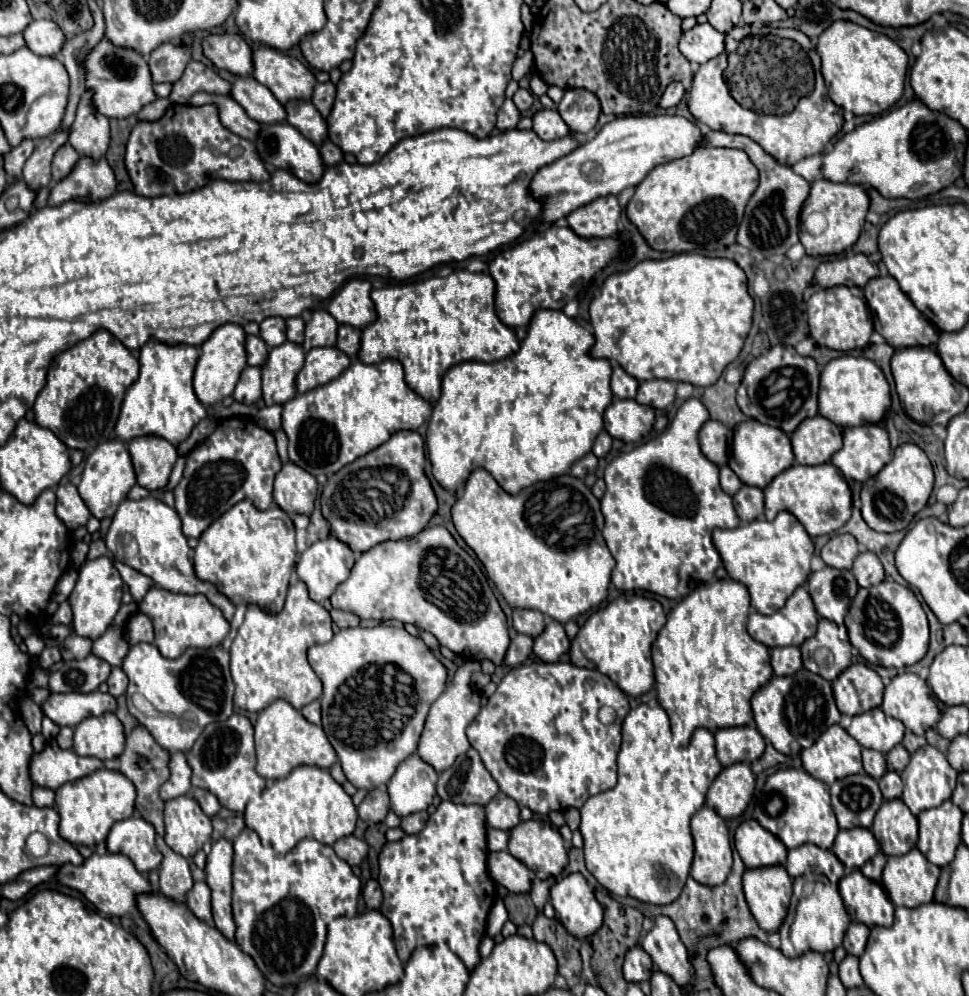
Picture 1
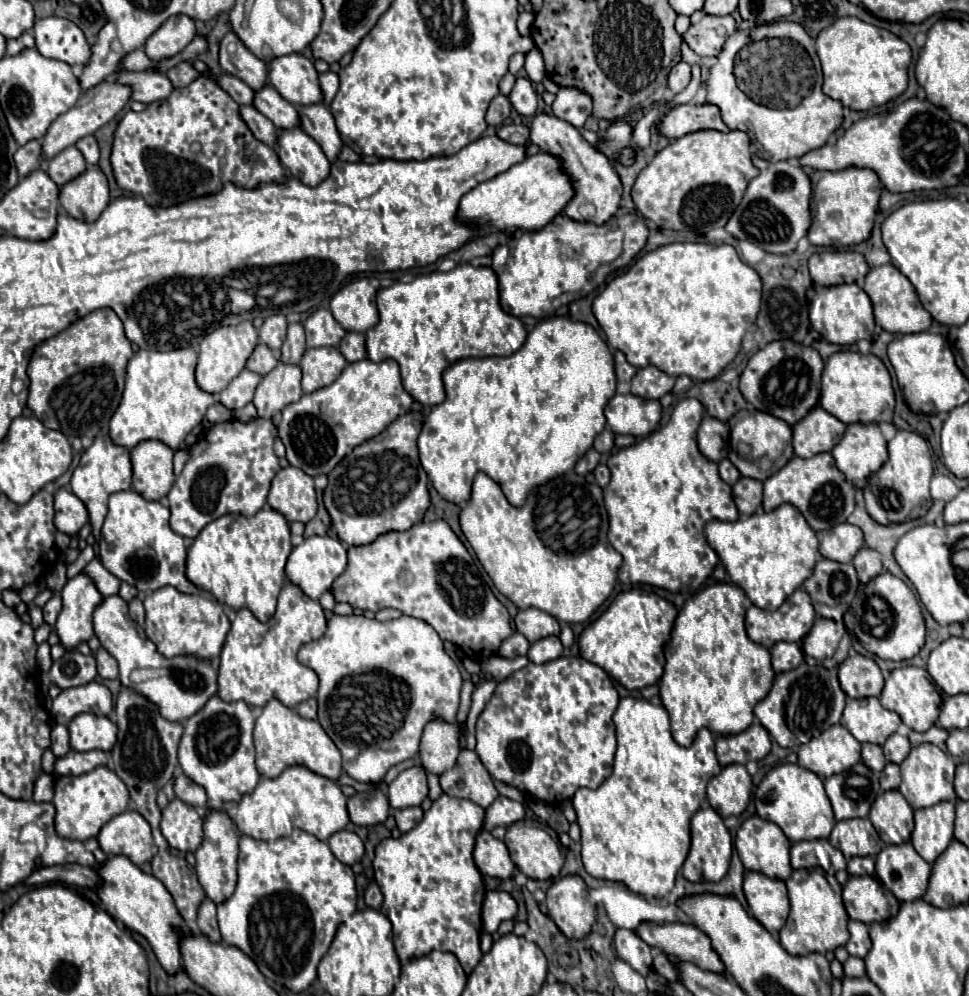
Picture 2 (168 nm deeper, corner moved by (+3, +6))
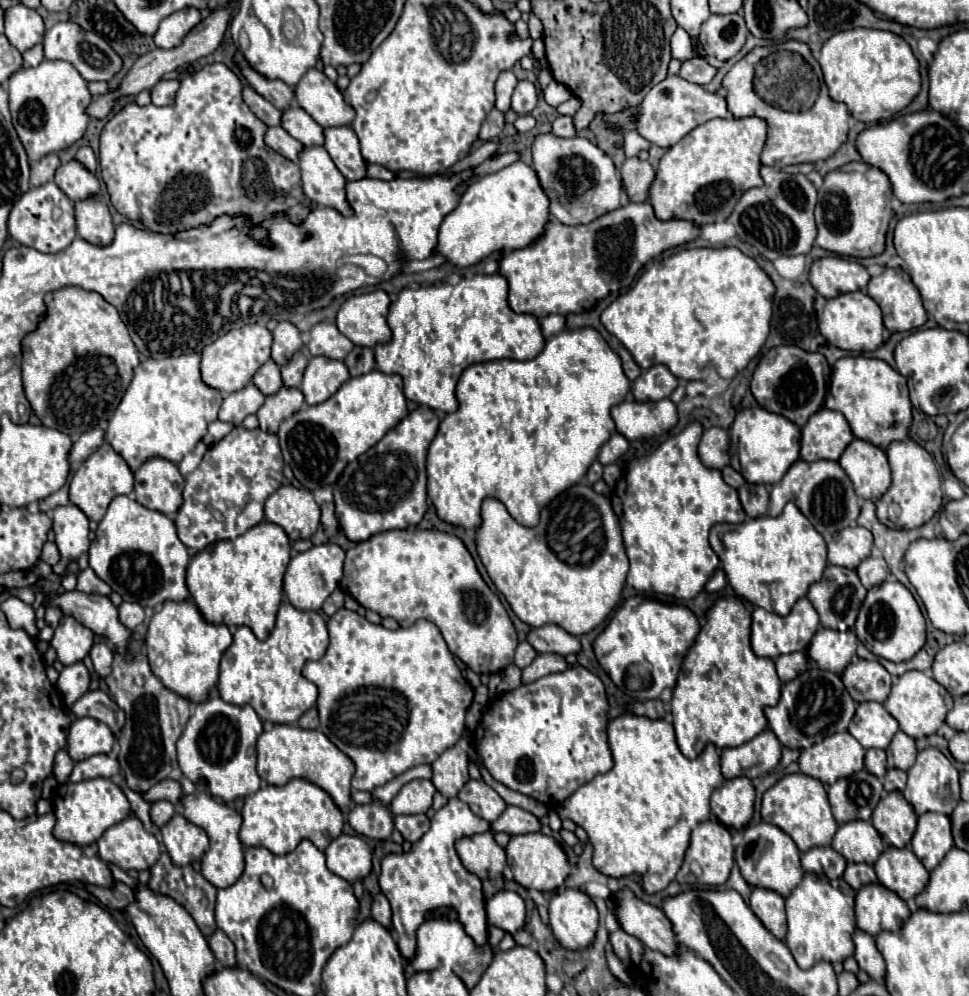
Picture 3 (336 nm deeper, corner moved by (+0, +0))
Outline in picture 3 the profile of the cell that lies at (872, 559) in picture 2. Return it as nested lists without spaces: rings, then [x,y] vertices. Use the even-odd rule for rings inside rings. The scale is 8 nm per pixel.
[[[874,554],[874,556],[868,556],[866,560],[862,560],[860,566],[856,568],[856,572],[858,572],[864,588],[872,588],[872,586],[878,586],[886,580],[888,566],[882,556]]]

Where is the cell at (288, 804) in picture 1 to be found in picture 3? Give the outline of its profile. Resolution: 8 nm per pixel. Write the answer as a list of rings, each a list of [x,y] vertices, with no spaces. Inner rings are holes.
[[[294,778],[284,786],[266,786],[244,800],[241,810],[242,824],[240,840],[244,846],[264,846],[274,854],[290,852],[298,846],[300,840],[310,840],[318,850],[326,850],[326,846],[342,834],[344,814],[330,798],[326,790],[320,786]]]

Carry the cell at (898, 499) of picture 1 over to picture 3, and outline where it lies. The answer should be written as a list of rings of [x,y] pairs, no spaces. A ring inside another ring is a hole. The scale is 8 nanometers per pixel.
[[[912,438],[892,442],[886,448],[886,454],[892,468],[892,484],[876,502],[876,516],[888,528],[918,528],[926,524],[942,506],[940,474],[934,466],[934,460]]]

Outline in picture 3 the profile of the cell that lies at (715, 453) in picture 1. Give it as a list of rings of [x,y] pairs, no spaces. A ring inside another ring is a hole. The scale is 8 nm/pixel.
[[[708,428],[702,434],[700,446],[698,446],[698,454],[702,458],[704,466],[722,470],[724,466],[728,466],[730,458],[728,458],[728,430],[724,428]]]

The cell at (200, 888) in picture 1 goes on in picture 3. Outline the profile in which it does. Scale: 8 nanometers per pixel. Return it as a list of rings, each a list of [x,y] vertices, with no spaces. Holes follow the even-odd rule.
[[[220,928],[214,930],[214,934],[208,938],[208,944],[210,944],[210,950],[214,952],[214,958],[220,966],[234,966],[236,964],[234,944]]]

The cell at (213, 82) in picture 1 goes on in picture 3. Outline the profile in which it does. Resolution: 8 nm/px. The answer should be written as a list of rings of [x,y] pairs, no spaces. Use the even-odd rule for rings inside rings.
[[[248,84],[242,90],[242,98],[246,102],[246,106],[268,126],[280,126],[280,110],[274,108],[268,100],[264,100],[254,88],[250,88]]]

